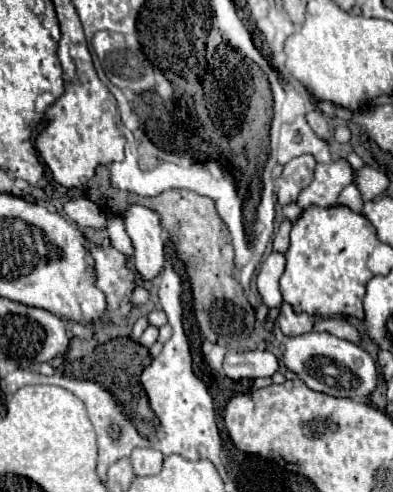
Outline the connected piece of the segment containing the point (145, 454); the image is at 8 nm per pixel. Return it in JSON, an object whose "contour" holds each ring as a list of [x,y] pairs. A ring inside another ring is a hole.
{"contour":[[[135,448],[131,454],[131,464],[137,476],[159,474],[163,464],[163,454],[153,448]]]}

